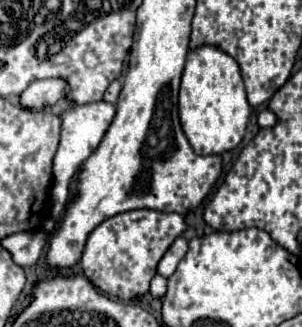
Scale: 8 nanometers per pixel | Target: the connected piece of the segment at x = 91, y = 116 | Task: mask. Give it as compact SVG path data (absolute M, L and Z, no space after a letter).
M98 101L98 103L86 103L86 105L74 105L72 109L64 111L60 115L62 119L62 135L60 135L60 145L58 151L54 155L54 163L52 163L52 187L50 187L50 197L54 201L54 207L50 211L50 217L42 223L44 231L52 231L56 227L56 221L60 217L60 213L66 207L68 201L68 189L72 183L74 173L82 167L82 163L96 151L96 147L100 145L106 129L110 127L112 119L116 113L116 105L106 103L106 101Z

